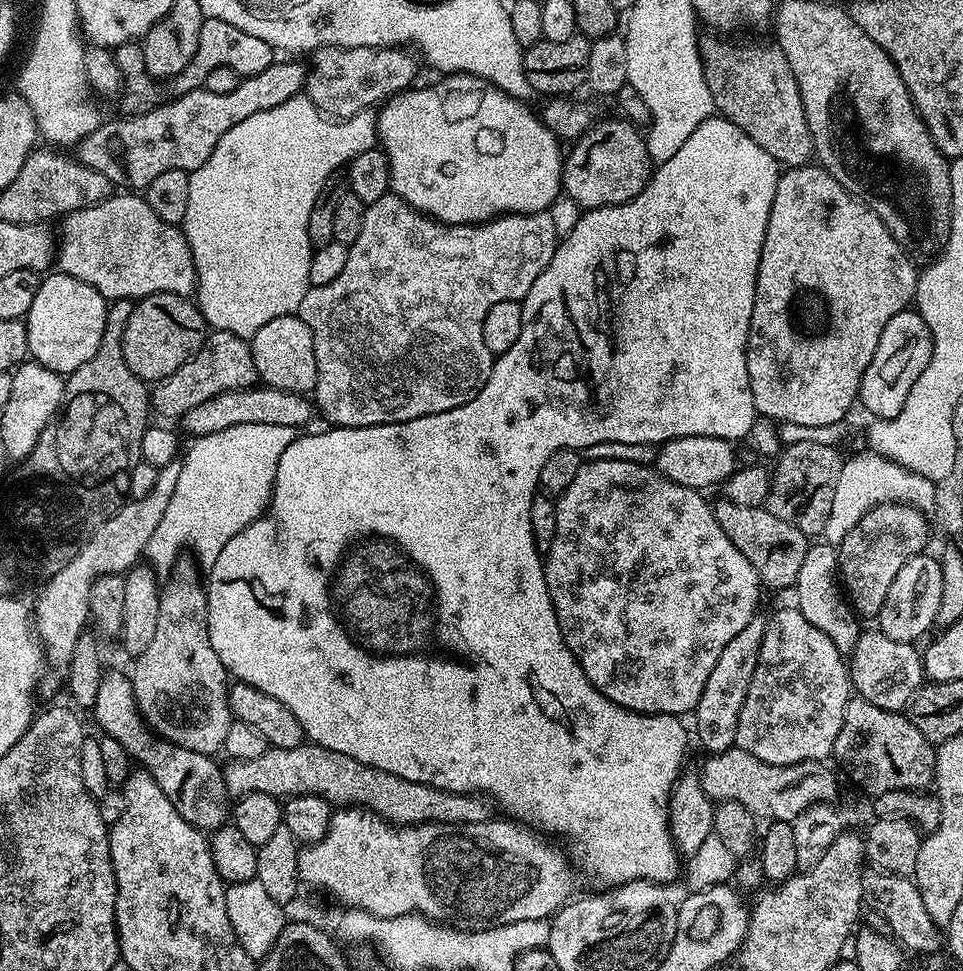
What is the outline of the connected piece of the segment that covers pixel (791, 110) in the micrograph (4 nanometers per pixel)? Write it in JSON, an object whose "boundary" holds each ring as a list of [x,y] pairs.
{"boundary":[[[708,34],[700,41],[700,57],[704,63],[706,86],[712,95],[715,111],[734,126],[738,126],[766,154],[776,159],[777,165],[799,168],[806,158],[814,153],[814,138],[806,122],[806,110],[802,106],[800,87],[794,78],[794,70],[781,50],[779,44],[731,44],[728,40],[719,40],[718,35]]]}

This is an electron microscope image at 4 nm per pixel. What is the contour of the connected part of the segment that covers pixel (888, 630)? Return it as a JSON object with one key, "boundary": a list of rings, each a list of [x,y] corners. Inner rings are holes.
{"boundary":[[[921,554],[910,558],[890,585],[890,594],[886,594],[886,602],[878,617],[879,631],[890,638],[907,644],[919,641],[919,636],[928,632],[928,627],[937,619],[938,606],[942,602],[942,570],[939,559],[934,555]]]}

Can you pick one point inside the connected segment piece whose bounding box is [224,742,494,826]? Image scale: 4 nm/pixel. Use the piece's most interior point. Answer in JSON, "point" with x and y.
{"point":[309,770]}

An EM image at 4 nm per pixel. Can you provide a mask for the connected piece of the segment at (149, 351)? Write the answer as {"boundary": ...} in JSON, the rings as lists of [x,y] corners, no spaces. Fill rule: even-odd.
{"boundary":[[[169,292],[143,296],[133,303],[130,322],[126,322],[126,330],[122,334],[122,354],[126,358],[126,366],[134,370],[139,380],[165,380],[190,357],[198,354],[209,331],[199,307],[189,297]]]}

